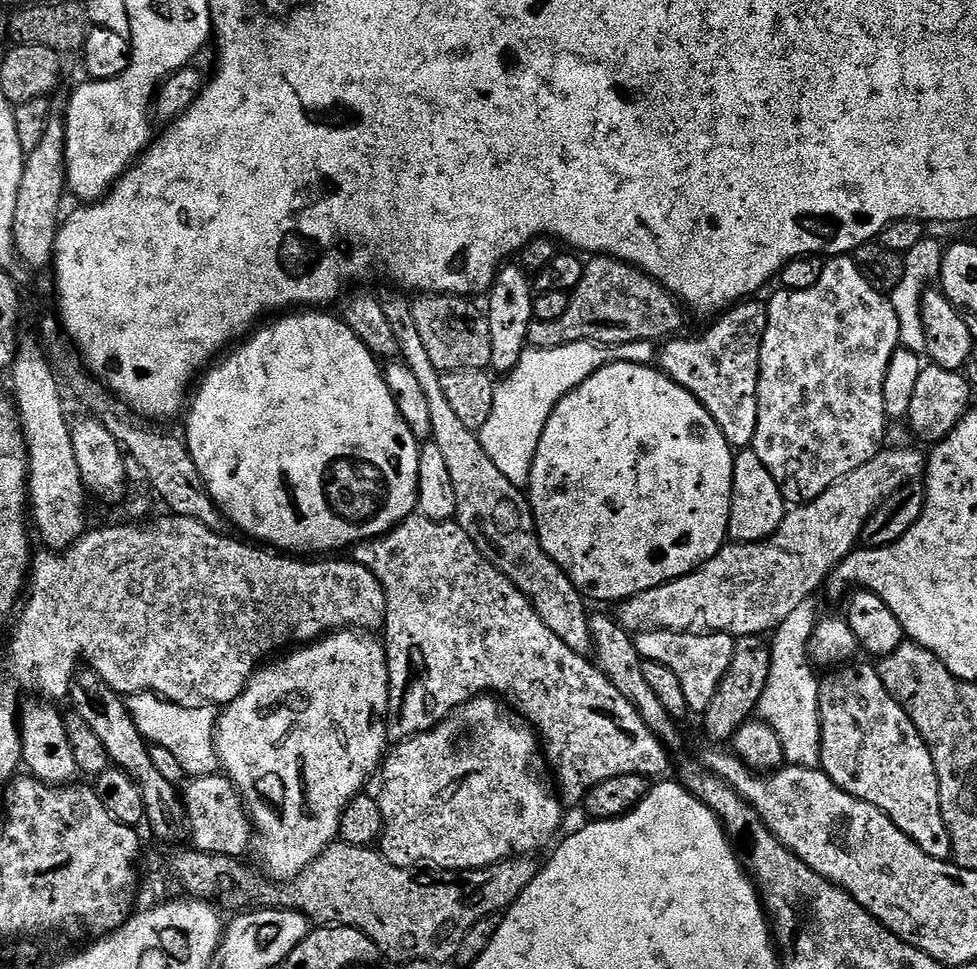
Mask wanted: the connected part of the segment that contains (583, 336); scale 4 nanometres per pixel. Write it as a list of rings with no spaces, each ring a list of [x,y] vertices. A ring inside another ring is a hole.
[[[593,255],[585,263],[580,288],[584,296],[573,295],[562,318],[553,321],[533,319],[528,331],[528,344],[531,347],[554,350],[558,346],[577,344],[583,340],[605,346],[633,344],[643,340],[660,342],[675,337],[679,333],[676,331],[684,324],[686,312],[680,301],[653,276],[647,276],[625,260]]]

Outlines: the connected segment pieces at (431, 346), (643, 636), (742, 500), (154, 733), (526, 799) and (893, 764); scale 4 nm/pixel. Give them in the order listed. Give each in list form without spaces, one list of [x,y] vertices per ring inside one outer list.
[[[438,292],[420,294],[412,300],[412,313],[418,326],[418,335],[426,345],[430,362],[443,374],[459,370],[487,369],[491,363],[490,326],[487,315],[471,299]]]
[[[654,630],[641,632],[635,637],[636,649],[643,660],[662,662],[668,667],[686,693],[686,702],[693,713],[703,714],[714,702],[714,694],[718,694],[718,686],[726,672],[730,670],[730,662],[734,659],[734,646],[737,637],[725,632],[675,632],[674,630]]]
[[[752,449],[735,453],[732,464],[731,520],[728,523],[729,537],[735,543],[763,543],[777,532],[788,509],[787,501],[778,484],[774,482],[762,460]]]
[[[150,692],[148,704],[140,708],[140,733],[149,745],[165,747],[178,758],[189,777],[211,776],[220,768],[220,759],[216,757],[216,726],[218,714],[210,714],[210,706],[185,706],[172,704]]]
[[[485,694],[463,704],[461,708],[451,712],[436,728],[431,728],[420,736],[412,736],[408,740],[401,740],[396,748],[387,753],[382,761],[382,776],[384,785],[378,791],[380,809],[384,819],[384,833],[378,841],[378,851],[391,864],[399,868],[419,869],[421,866],[431,866],[436,870],[449,872],[468,872],[471,868],[485,868],[503,860],[513,858],[528,858],[539,848],[544,848],[556,836],[560,823],[564,820],[564,808],[561,797],[551,787],[547,788],[538,777],[532,773],[538,756],[538,737],[531,724],[525,722],[507,703],[501,702],[495,695]]]
[[[852,662],[847,666],[837,667],[835,670],[827,673],[829,674],[828,677],[823,677],[820,680],[820,768],[838,787],[846,790],[846,794],[850,794],[862,802],[870,802],[870,806],[878,806],[878,810],[882,810],[887,814],[894,822],[894,826],[898,826],[898,830],[905,832],[922,851],[930,854],[930,858],[951,861],[953,859],[952,843],[950,842],[950,834],[946,830],[946,822],[942,818],[938,778],[936,777],[930,750],[926,746],[926,742],[922,742],[922,738],[918,734],[914,722],[906,714],[906,710],[902,710],[902,706],[898,706],[898,702],[889,694],[886,686],[882,686],[879,667],[872,665],[871,668],[868,664],[858,663]]]

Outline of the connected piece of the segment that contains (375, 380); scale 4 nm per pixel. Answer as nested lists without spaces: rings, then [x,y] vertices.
[[[292,310],[287,314],[277,315],[275,319],[268,322],[273,324],[265,323],[257,327],[247,339],[237,343],[223,359],[213,363],[203,373],[202,379],[191,393],[190,403],[186,408],[188,421],[184,424],[183,435],[186,437],[188,453],[194,458],[194,466],[198,466],[198,474],[202,474],[202,482],[206,482],[206,490],[210,498],[231,523],[233,520],[245,532],[243,533],[245,537],[253,536],[248,538],[288,554],[304,554],[300,552],[336,554],[339,553],[336,552],[339,548],[348,550],[368,540],[379,540],[417,511],[418,458],[422,447],[421,441],[416,439],[410,426],[406,426],[398,406],[394,406],[394,398],[386,386],[384,373],[377,357],[372,355],[343,319],[336,317],[335,320],[324,312],[327,311]]]

